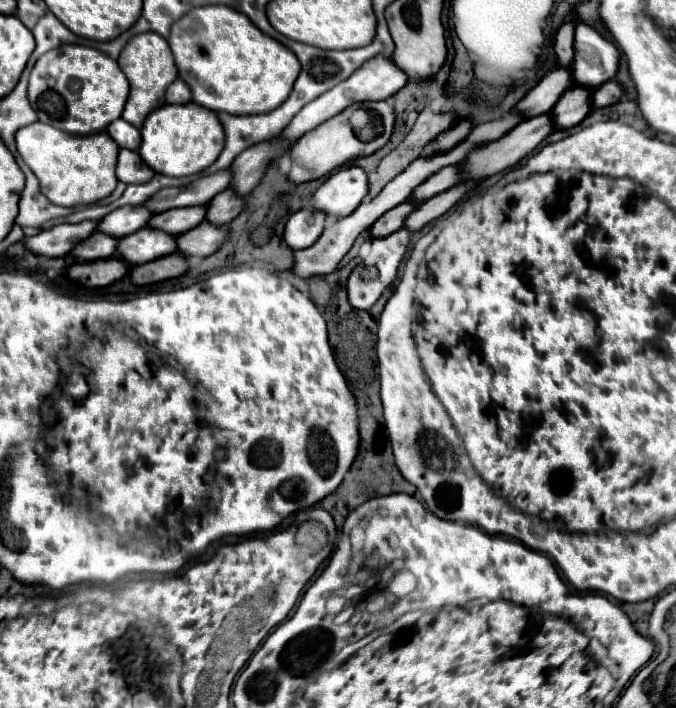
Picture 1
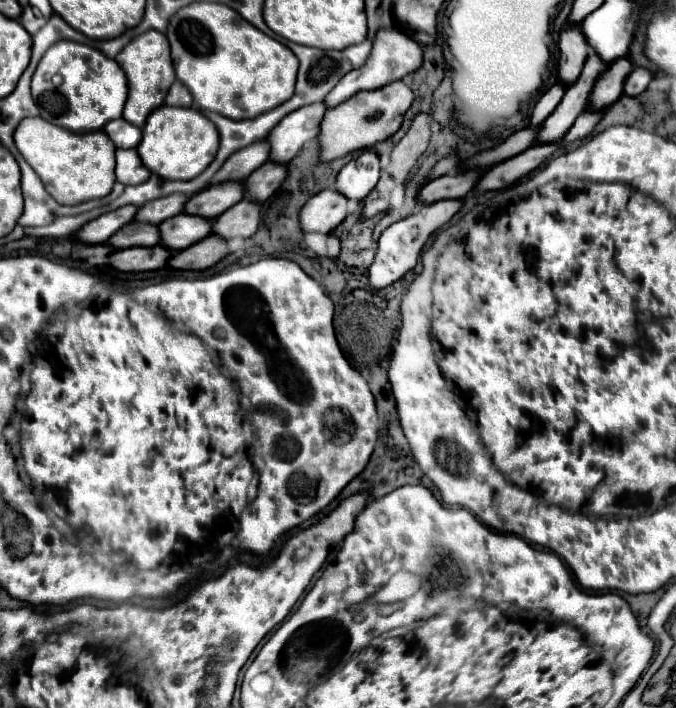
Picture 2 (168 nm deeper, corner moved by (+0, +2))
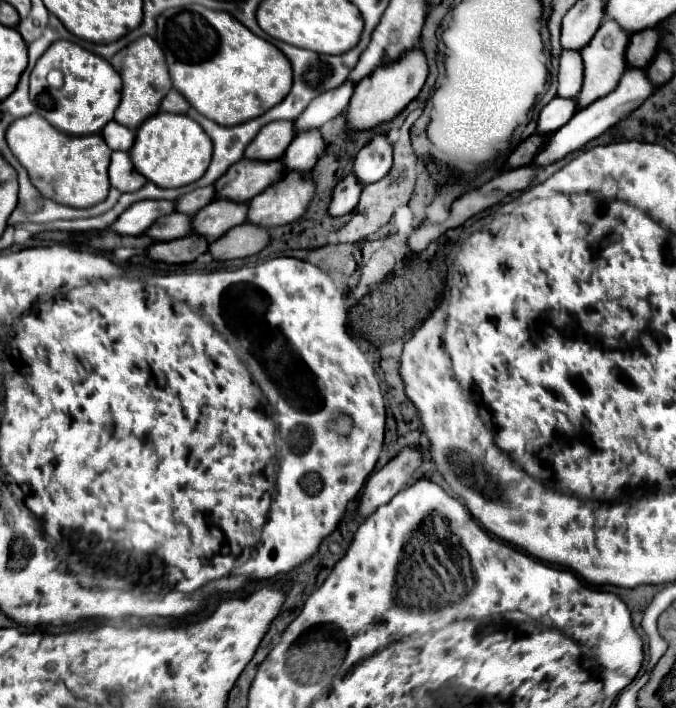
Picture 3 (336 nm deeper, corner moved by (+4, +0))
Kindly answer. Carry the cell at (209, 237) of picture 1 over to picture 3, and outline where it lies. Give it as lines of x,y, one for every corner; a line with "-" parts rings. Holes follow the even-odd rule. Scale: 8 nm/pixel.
287,174
247,202
247,224
275,228
303,216
313,198
313,182
307,174

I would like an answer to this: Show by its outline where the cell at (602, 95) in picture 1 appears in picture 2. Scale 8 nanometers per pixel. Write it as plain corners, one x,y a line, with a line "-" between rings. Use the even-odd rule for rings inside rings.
635,68
635,70
627,76
623,90
625,90
627,96
639,96
641,92
647,90
647,86
649,86
649,82
651,82
653,78
655,78
655,72
653,72
653,70
649,70
649,68

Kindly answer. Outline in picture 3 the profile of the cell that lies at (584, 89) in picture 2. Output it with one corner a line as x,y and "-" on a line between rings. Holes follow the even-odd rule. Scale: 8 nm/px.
607,20
599,26
599,30
595,32
593,40
581,50
581,58
583,58
583,88
581,92
577,94
577,108
587,108
591,102
607,96
609,92
613,92
613,88
617,86
619,78
623,76
625,72
625,62
623,62
623,54
625,54
625,48
627,48
627,42
629,42
629,34
625,34
623,30
619,32
617,26

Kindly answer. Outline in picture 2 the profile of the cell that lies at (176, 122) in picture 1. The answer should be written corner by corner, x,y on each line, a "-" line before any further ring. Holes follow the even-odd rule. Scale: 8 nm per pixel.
159,106
147,118
143,126
143,140
137,146
137,152
153,174
165,180
179,180
179,178
195,178
199,176
215,158
219,146
219,132
217,128
195,108
173,108
173,106

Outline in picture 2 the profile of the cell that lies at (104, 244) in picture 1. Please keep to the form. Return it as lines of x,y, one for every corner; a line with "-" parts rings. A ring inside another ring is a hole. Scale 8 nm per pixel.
131,222
109,238
109,244
121,250
131,246
157,246
159,242
161,242
159,226
145,222

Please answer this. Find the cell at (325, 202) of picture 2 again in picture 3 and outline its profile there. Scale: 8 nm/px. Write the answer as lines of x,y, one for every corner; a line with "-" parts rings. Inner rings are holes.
353,174
343,178
333,190
333,196
331,196
331,202
329,202
329,208
327,208
329,216
339,218
339,216
345,216
345,214
353,212
357,202
359,202
361,190
363,190
363,186
355,180

